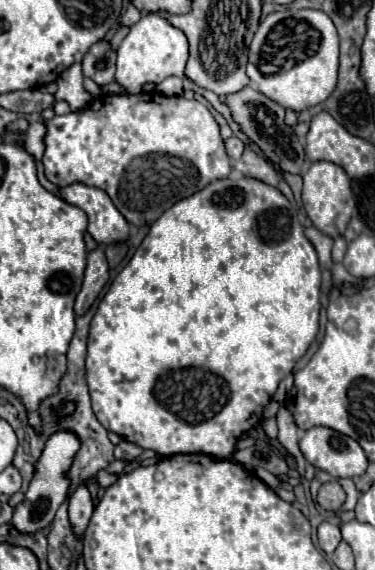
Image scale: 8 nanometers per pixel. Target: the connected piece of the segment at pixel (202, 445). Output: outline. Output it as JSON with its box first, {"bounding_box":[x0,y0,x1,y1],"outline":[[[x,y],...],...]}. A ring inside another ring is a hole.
{"bounding_box":[85,178,321,458],"outline":[[[225,178],[211,182],[207,188],[195,192],[189,198],[179,200],[167,212],[163,212],[159,220],[153,222],[149,234],[135,250],[129,264],[111,282],[91,320],[85,376],[97,420],[107,430],[119,434],[123,440],[133,442],[145,450],[155,450],[159,456],[209,454],[213,458],[231,458],[239,436],[261,422],[263,410],[271,402],[279,382],[293,370],[295,362],[307,352],[307,348],[315,340],[319,330],[320,294],[321,266],[317,260],[317,252],[313,244],[305,238],[297,212],[277,188],[255,178]]]}

